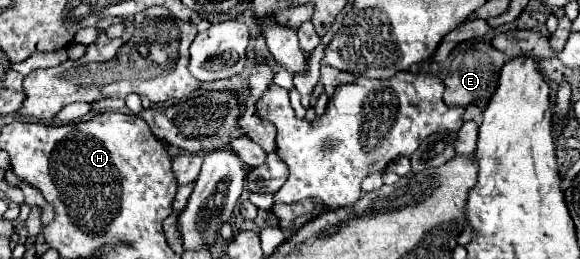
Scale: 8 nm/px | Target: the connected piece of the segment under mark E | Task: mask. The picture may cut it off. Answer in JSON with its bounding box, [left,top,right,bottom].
[443,44,507,108]

